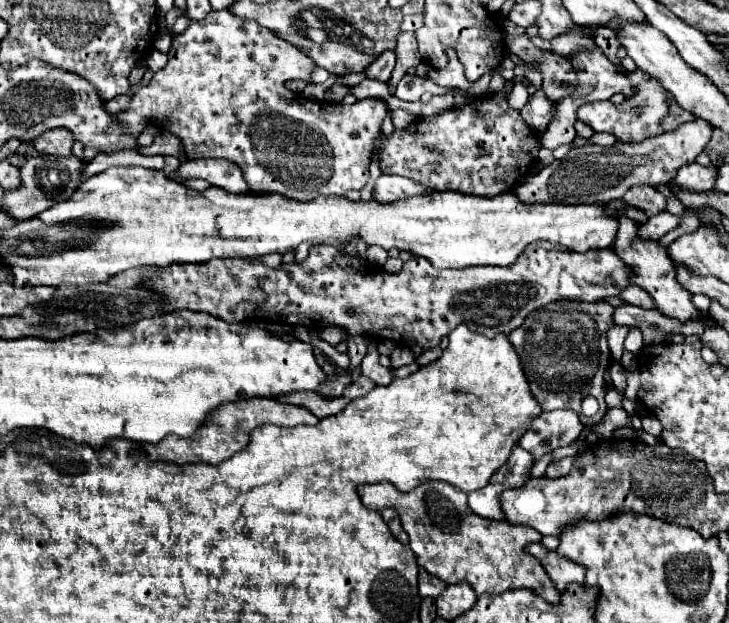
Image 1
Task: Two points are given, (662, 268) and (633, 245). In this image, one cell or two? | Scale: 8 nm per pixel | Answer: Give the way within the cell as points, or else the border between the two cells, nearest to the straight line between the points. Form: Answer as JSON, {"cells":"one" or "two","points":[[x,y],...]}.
{"cells":"one","points":[[645,253]]}

